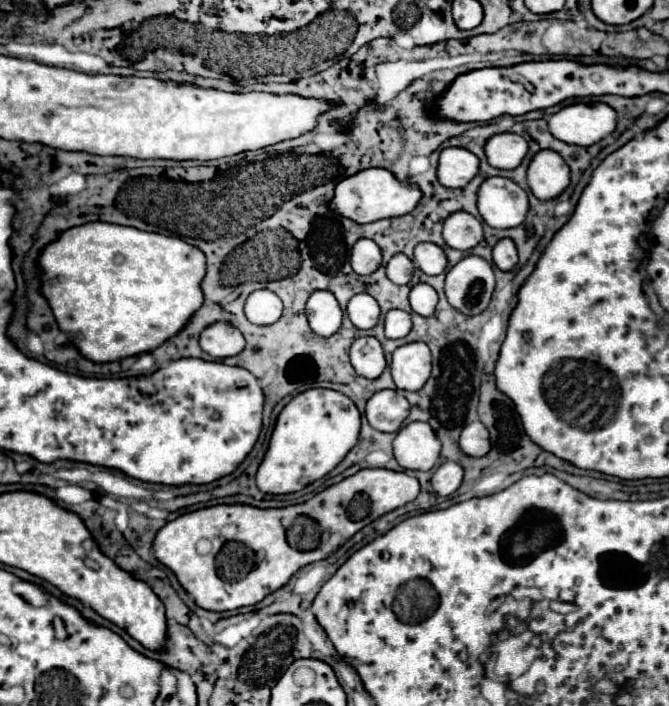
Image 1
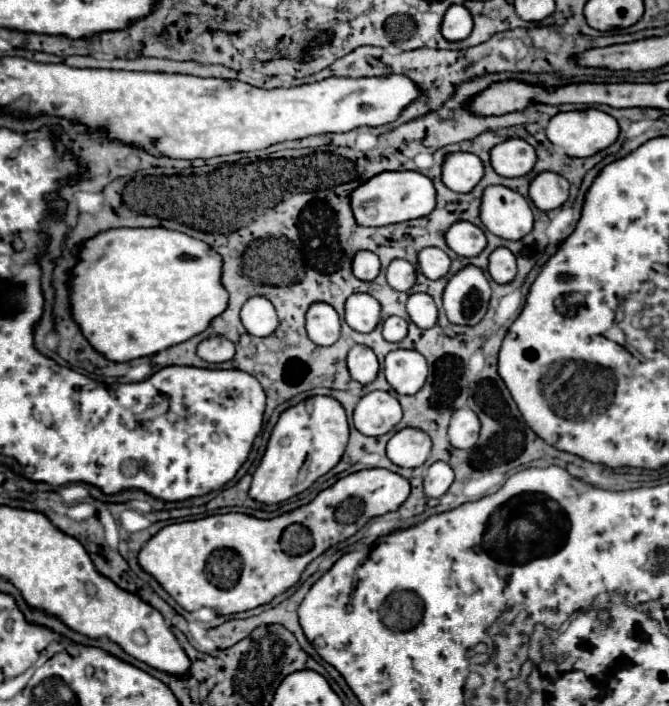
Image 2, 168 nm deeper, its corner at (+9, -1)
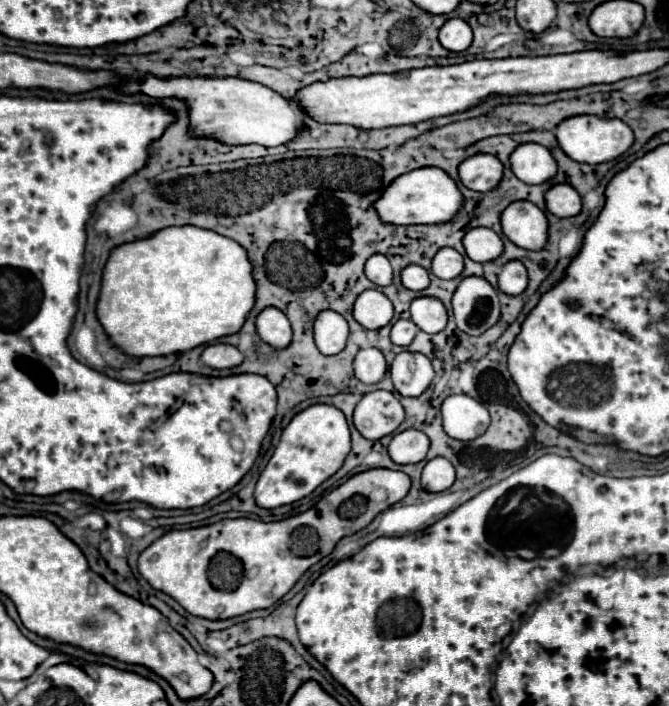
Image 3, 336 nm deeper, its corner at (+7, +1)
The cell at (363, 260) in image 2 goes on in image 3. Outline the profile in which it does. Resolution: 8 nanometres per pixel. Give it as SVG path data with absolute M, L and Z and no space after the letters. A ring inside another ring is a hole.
M375 254L365 264L365 274L377 286L389 286L393 282L393 268L383 254Z

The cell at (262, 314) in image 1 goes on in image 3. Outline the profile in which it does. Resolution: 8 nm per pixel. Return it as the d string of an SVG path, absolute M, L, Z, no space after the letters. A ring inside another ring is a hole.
M267 308L267 312L261 312L257 316L257 334L275 350L287 348L293 336L287 316L283 316L283 312L277 308Z

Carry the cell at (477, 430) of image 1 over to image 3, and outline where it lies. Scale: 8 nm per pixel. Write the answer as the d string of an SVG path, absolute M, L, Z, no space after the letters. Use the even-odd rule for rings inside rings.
M465 394L445 398L441 404L441 416L445 432L455 440L475 440L491 422L487 408Z

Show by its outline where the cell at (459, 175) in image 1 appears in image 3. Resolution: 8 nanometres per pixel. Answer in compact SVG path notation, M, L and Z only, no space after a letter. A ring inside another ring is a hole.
M475 154L459 166L461 182L477 192L489 192L499 186L503 178L503 164L497 156Z

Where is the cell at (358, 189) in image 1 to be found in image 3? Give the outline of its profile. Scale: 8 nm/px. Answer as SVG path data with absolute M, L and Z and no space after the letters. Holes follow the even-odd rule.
M417 168L399 176L375 202L375 210L379 212L383 222L405 224L405 226L451 222L461 206L463 206L463 194L457 182L441 168Z

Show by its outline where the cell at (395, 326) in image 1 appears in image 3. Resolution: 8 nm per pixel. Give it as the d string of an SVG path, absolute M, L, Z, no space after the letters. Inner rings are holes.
M397 320L391 328L391 342L397 346L409 346L417 334L417 326L411 320Z

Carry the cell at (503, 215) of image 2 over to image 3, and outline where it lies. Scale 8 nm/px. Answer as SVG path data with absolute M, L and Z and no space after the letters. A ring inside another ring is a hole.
M513 202L501 214L503 234L525 250L543 250L547 244L547 216L533 202Z

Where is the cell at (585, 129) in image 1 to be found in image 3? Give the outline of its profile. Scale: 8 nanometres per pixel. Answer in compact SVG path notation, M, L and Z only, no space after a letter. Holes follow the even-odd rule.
M573 116L571 120L563 120L559 128L555 128L555 136L559 140L561 150L575 162L583 164L603 164L619 158L629 146L635 142L633 130L621 120L603 120L597 116Z

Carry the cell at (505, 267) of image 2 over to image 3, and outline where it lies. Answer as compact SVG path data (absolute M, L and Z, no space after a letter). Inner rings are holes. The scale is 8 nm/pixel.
M517 260L507 262L499 274L499 290L509 296L519 296L527 288L527 270Z

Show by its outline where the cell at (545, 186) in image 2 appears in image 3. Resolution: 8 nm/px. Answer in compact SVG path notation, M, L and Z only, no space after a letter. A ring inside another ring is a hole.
M557 184L545 194L547 210L559 218L571 218L581 212L581 196L569 184Z

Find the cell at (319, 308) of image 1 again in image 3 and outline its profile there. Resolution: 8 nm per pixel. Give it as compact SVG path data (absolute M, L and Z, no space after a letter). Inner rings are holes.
M321 312L315 320L315 344L325 356L339 354L349 336L349 326L345 318L337 312Z

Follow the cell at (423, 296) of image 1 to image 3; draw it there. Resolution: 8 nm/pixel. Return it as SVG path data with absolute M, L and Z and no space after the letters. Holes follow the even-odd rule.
M421 296L411 302L411 320L427 334L437 334L447 324L447 310L441 300Z

